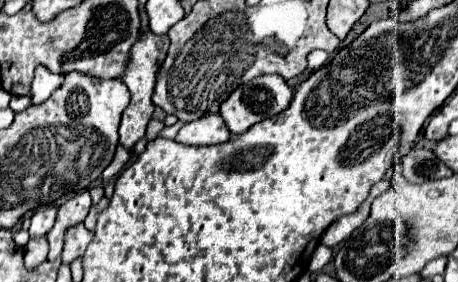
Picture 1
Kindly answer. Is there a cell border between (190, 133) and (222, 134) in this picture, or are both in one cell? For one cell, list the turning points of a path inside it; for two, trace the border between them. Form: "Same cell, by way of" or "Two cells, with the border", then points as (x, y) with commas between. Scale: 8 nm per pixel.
Same cell, by way of (203, 133)

